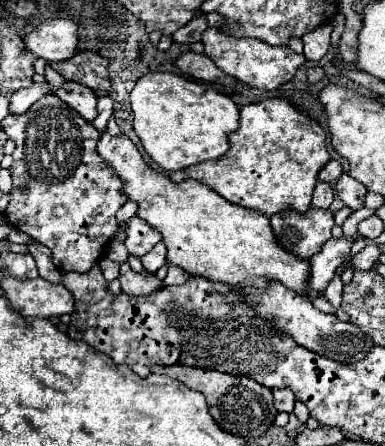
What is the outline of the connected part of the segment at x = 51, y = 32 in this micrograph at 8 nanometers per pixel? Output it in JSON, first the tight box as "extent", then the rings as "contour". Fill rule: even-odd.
{"extent":[23,19,77,61],"contour":[[[45,19],[23,41],[45,61],[65,61],[77,51],[77,25],[71,19]]]}

